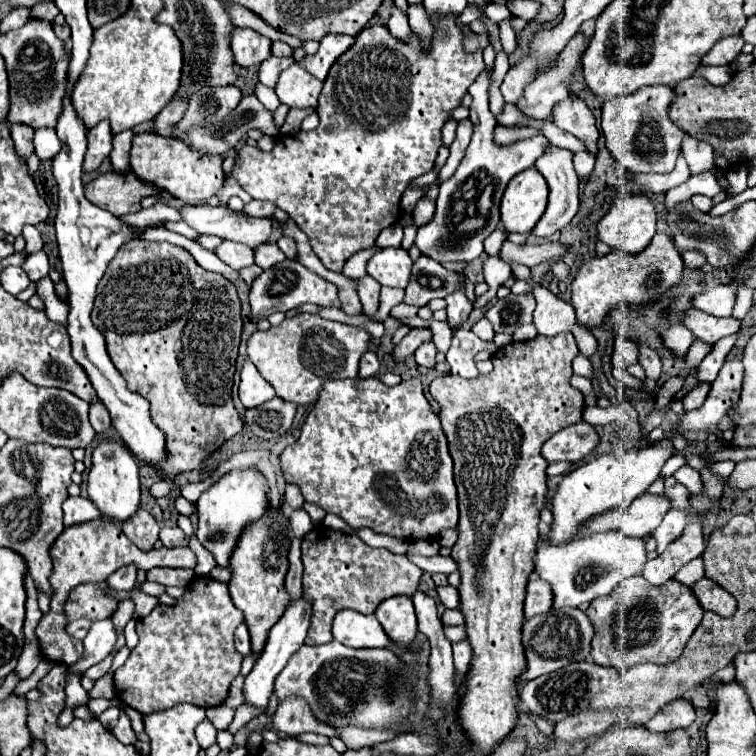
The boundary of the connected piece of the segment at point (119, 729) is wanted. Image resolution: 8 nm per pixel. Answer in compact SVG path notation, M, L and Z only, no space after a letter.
M124 703L117 706L120 710L120 716L117 725L111 730L113 735L123 744L134 744L137 740L136 733L131 727L131 721L124 711Z

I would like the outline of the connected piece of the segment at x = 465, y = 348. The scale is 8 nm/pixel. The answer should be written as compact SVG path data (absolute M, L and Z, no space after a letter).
M460 328L460 330L454 332L452 346L450 346L450 350L446 352L446 360L448 360L448 364L452 366L452 374L462 376L462 378L476 378L476 376L480 376L480 374L478 374L478 370L476 370L474 356L476 356L480 350L494 352L494 348L496 348L494 342L480 340L472 330Z

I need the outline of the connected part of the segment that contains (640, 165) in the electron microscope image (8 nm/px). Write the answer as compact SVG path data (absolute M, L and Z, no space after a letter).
M648 86L636 90L632 96L618 96L602 104L602 132L612 156L630 172L658 172L668 174L676 166L680 154L682 130L670 122L668 106L674 90L670 86Z

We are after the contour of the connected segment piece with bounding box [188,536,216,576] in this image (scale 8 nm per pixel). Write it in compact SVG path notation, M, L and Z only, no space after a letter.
M190 536L190 542L188 542L188 546L196 552L196 556L198 556L198 566L194 568L194 572L196 572L196 576L208 576L208 572L216 566L216 562L214 562L214 556L198 542L198 538L196 536Z

